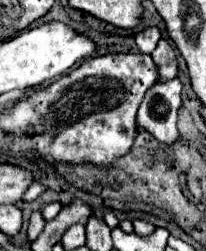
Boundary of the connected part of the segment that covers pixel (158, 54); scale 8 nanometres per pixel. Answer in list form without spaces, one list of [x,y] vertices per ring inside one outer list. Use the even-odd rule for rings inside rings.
[[[160,39],[154,53],[152,53],[152,59],[156,61],[158,65],[158,71],[160,71],[160,79],[158,81],[168,81],[172,77],[176,77],[176,53],[174,49],[170,47],[170,43],[166,39]]]

